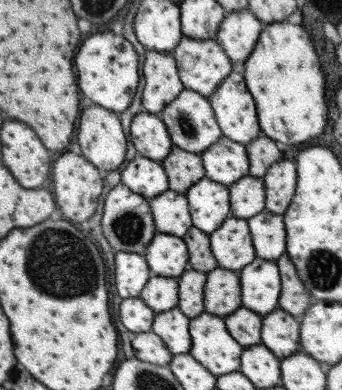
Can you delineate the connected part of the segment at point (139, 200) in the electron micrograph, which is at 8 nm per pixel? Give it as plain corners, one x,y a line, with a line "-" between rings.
120,183
105,195
100,221
103,237
107,239
107,243
117,252
125,251
143,255
147,244
155,235
149,200
132,193

